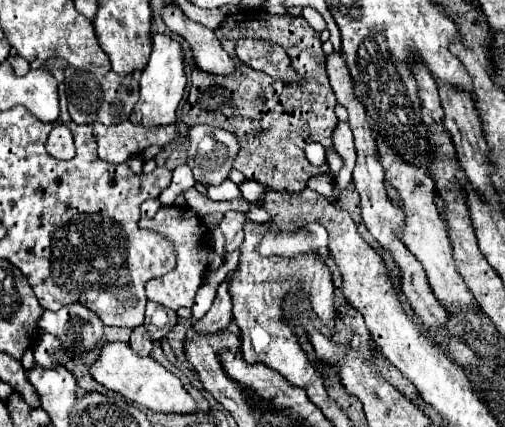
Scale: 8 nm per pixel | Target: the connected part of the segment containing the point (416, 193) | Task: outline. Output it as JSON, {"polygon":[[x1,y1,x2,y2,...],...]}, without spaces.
{"polygon":[[375,138,375,144,377,144,375,148,377,148,379,162,385,168,385,182,387,182,387,186,397,190,399,200,401,200,401,204,405,208,403,232,399,234,399,238,409,248,409,252,423,264,433,294,449,310,455,308,455,306,475,306,473,294,469,292,467,284,463,282,463,278,459,276,459,272,455,268,449,232,447,232,447,226,445,226,445,222,443,222,435,202,433,202,433,198,435,198,435,184,433,184,429,172,403,162,403,158,399,158,395,154,395,150,391,150,381,138]]}

